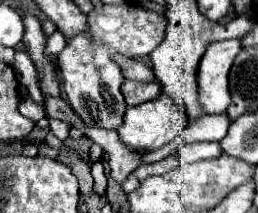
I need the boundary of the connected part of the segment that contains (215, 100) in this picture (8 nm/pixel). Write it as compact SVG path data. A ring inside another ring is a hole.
M237 39L211 43L197 67L199 105L205 113L225 113L231 105L229 69L241 43Z

